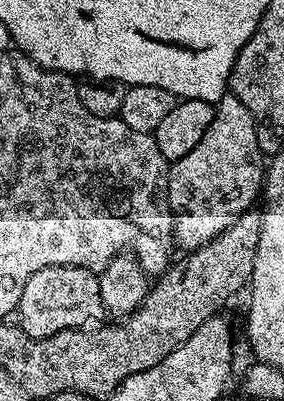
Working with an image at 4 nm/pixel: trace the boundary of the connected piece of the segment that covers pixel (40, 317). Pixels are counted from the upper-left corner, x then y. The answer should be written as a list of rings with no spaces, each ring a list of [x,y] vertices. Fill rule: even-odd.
[[[45,267],[28,278],[16,309],[17,323],[32,338],[48,338],[73,328],[89,329],[107,319],[100,298],[99,275],[84,267]]]

